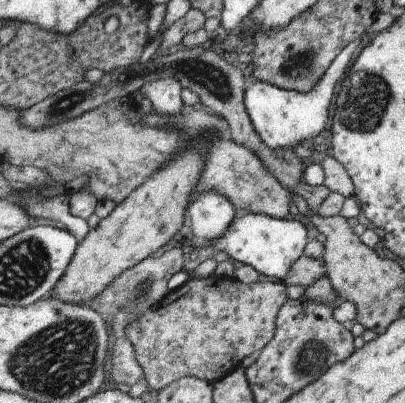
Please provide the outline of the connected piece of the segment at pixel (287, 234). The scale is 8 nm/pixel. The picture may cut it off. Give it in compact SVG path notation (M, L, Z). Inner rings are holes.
M237 210L232 224L223 235L209 241L197 240L196 246L210 246L218 252L226 252L229 260L236 265L252 265L260 274L284 281L293 264L305 254L309 241L308 228L302 222Z

